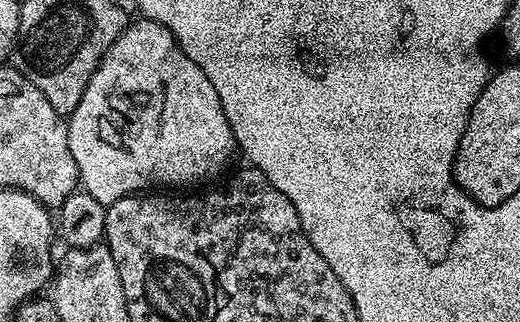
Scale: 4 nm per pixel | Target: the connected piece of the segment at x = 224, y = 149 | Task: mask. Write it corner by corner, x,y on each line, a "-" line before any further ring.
139,19
125,28
122,36
100,60
82,103
67,118
70,155
74,155
83,190
104,206
123,197
150,191
152,187
188,187
218,172
237,152
234,131
222,111
206,71
182,51
174,35
162,23

